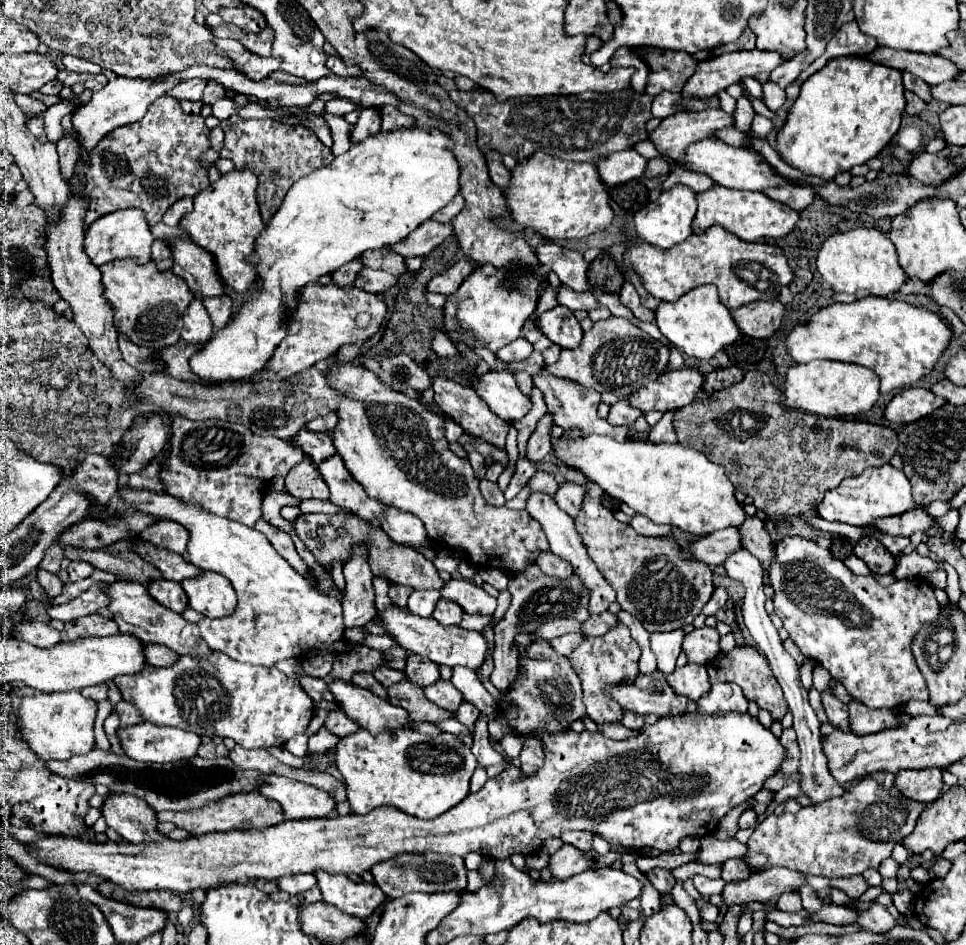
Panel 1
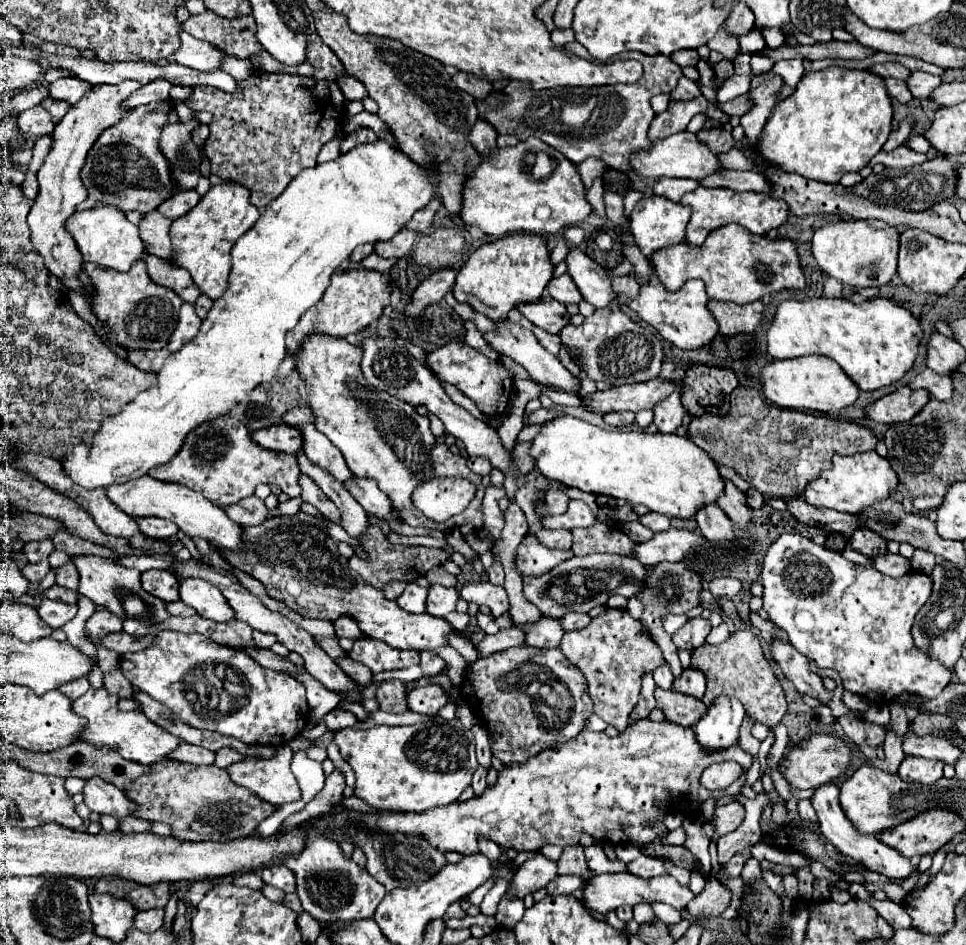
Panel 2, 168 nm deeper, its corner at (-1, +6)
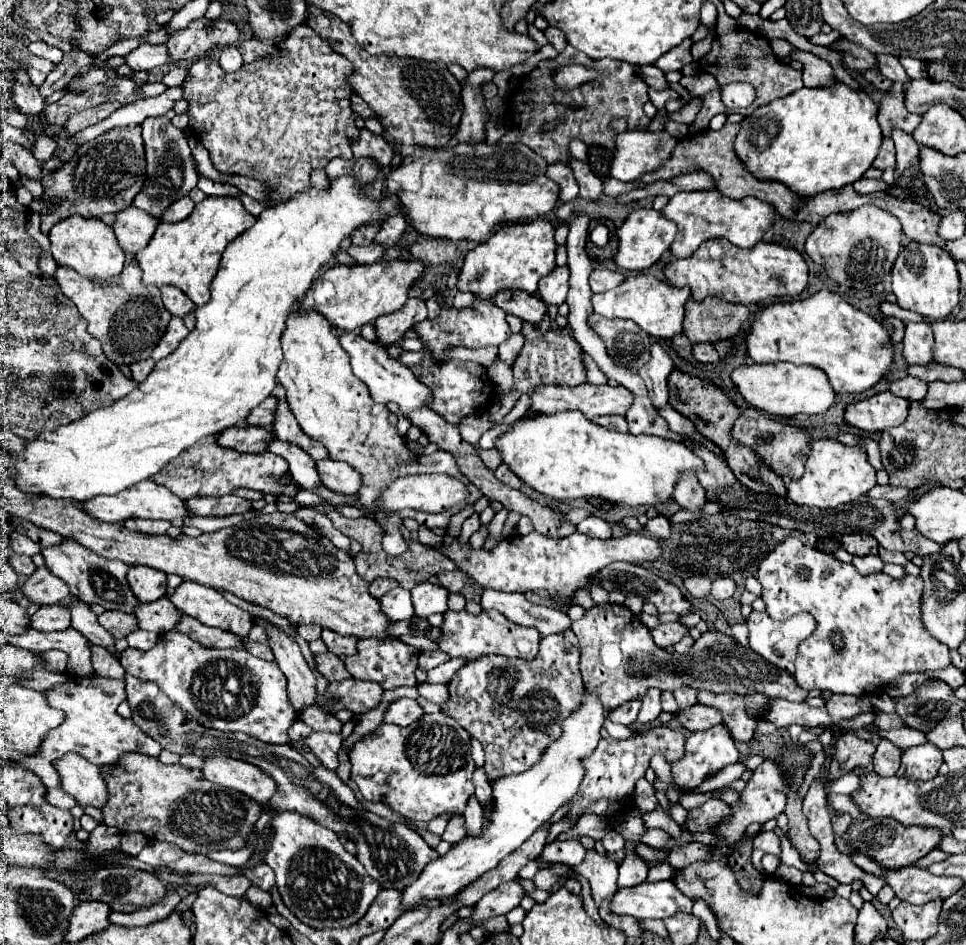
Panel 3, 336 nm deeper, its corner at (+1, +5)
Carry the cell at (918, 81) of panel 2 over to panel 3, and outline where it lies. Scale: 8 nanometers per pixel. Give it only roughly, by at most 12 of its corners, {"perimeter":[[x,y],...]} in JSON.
{"perimeter":[[875,55],[887,79],[911,81],[895,55]]}

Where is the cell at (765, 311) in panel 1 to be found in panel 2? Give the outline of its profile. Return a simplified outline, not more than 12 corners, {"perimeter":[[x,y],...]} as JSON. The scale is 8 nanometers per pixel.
{"perimeter":[[711,300],[725,336],[749,334],[763,318],[763,302]]}

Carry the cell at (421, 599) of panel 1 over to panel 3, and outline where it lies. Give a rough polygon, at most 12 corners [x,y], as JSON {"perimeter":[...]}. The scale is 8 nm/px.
{"perimeter":[[395,587],[381,599],[389,621],[409,621],[409,591]]}

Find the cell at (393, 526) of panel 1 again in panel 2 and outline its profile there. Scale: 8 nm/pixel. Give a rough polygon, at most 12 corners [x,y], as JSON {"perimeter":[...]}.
{"perimeter":[[351,478],[345,488],[367,512],[401,522],[387,494],[369,478]]}

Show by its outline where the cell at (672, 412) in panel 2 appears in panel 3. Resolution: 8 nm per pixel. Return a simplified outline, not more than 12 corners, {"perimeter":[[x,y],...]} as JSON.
{"perimeter":[[659,343],[651,345],[651,359],[641,367],[653,405],[669,399],[667,375],[673,361]]}

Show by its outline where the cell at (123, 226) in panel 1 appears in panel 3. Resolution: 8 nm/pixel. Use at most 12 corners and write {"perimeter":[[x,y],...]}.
{"perimeter":[[71,215],[51,227],[51,255],[91,281],[123,271],[111,227]]}

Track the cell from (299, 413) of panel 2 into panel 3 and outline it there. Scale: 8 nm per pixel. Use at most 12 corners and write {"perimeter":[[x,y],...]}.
{"perimeter":[[267,397],[251,409],[247,425],[271,429],[275,397]]}

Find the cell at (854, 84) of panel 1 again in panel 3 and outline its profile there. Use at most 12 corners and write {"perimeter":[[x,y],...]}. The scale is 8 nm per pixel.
{"perimeter":[[843,83],[741,121],[735,155],[799,197],[855,183],[877,103]]}

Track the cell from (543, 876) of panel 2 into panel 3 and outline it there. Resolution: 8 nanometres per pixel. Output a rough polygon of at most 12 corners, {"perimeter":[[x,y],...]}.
{"perimeter":[[519,879],[501,883],[483,895],[467,917],[481,925],[519,905]]}

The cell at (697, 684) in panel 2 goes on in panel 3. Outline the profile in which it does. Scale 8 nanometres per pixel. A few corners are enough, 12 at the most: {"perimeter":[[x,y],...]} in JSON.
{"perimeter":[[689,687],[677,689],[675,701],[681,711],[697,703],[695,691]]}

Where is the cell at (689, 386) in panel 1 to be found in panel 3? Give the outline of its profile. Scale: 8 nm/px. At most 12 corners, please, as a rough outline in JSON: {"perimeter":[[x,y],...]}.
{"perimeter":[[547,385],[529,395],[535,413],[577,409],[589,421],[625,415],[625,387]]}

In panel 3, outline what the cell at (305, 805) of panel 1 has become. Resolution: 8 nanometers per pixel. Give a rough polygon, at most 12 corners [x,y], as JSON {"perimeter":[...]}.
{"perimeter":[[203,757],[205,779],[257,803],[277,787],[255,765],[231,757]]}

